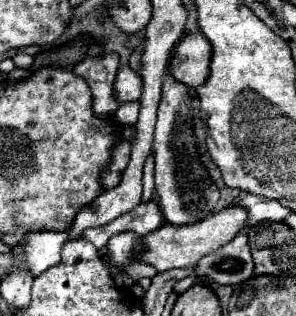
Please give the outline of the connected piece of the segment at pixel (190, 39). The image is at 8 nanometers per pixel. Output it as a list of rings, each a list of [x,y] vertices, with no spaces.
[[[201,33],[183,35],[169,61],[171,75],[189,87],[199,87],[209,75],[209,59],[211,45]]]

